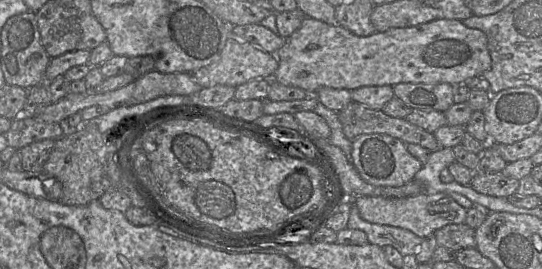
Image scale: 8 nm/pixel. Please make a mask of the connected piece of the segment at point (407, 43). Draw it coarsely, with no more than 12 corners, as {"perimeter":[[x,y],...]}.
{"perimeter":[[306,17],[273,79],[316,93],[464,83],[487,36],[437,19],[361,37]]}

